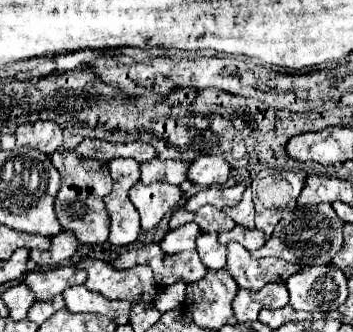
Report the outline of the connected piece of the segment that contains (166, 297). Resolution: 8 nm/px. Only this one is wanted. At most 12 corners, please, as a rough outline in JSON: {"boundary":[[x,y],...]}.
{"boundary":[[185,283],[163,287],[153,305],[159,313],[185,301]]}

